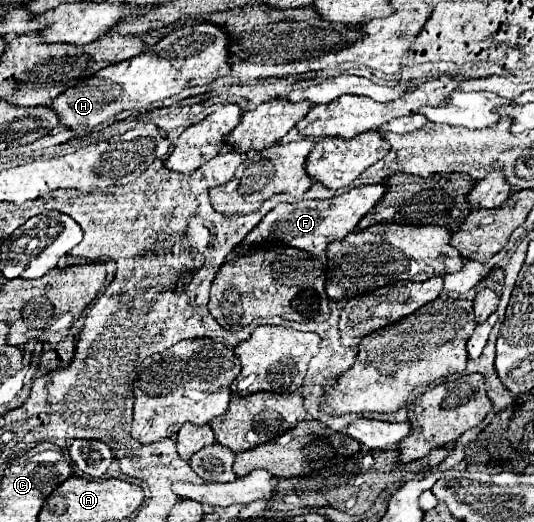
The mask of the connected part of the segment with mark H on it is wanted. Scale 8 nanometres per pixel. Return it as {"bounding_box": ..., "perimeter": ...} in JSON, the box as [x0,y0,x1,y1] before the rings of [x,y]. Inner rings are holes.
{"bounding_box":[48,26,230,130],"perimeter":[[[178,26],[172,34],[166,34],[158,44],[148,46],[144,54],[130,58],[128,62],[112,64],[76,86],[62,92],[48,104],[58,118],[70,130],[86,130],[114,118],[122,110],[138,110],[152,102],[160,102],[190,86],[204,86],[230,72],[228,42],[224,42],[224,30],[218,26]]]}

